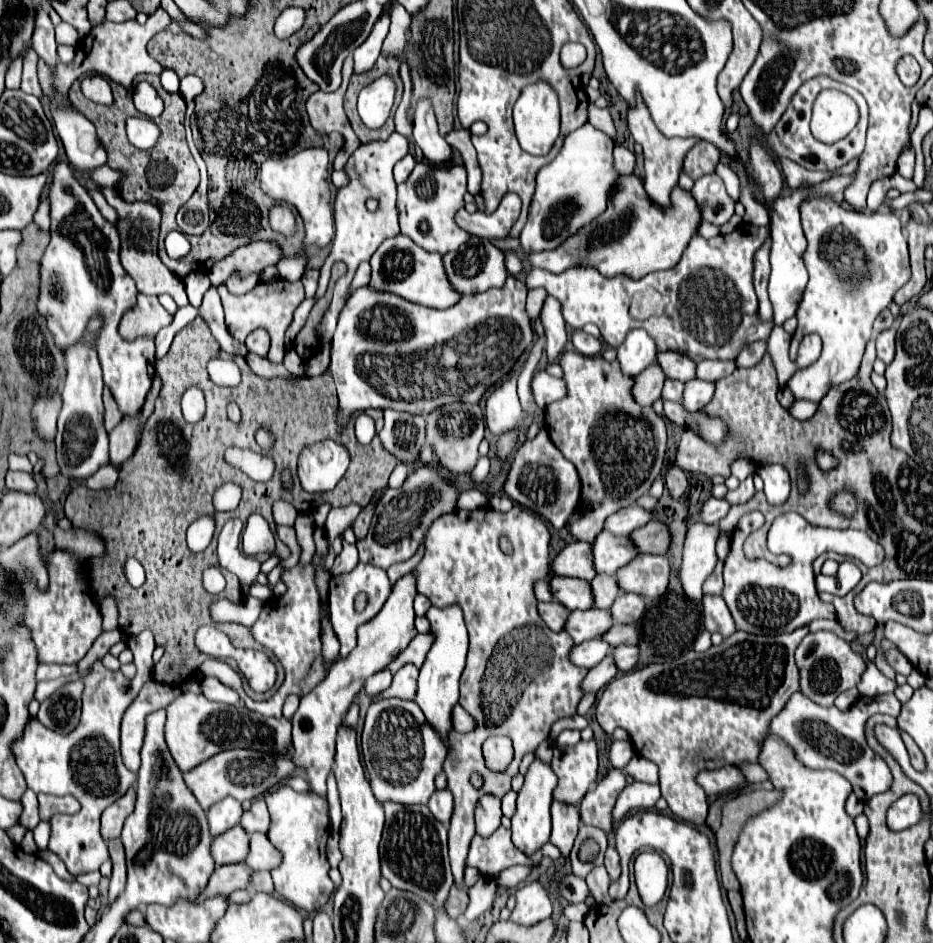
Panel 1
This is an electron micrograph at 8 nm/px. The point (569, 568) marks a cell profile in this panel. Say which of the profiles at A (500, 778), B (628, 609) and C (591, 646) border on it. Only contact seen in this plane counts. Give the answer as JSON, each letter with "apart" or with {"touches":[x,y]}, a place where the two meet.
{"A":{"touches":[549,567]},"B":"apart","C":"apart"}

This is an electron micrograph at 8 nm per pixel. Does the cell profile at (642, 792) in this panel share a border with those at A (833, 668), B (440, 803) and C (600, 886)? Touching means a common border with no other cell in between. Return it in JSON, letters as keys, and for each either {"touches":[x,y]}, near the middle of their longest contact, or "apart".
{"A":"apart","B":"apart","C":"apart"}

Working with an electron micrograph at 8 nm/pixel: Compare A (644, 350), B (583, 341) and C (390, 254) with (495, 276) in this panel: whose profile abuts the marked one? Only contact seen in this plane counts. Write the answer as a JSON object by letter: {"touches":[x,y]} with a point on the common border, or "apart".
{"A":"apart","B":"apart","C":{"touches":[447,277]}}

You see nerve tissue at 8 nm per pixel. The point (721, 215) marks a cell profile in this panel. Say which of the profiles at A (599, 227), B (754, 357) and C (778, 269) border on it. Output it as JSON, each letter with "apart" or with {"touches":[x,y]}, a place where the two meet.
{"A":{"touches":[696,204]},"B":"apart","C":"apart"}

